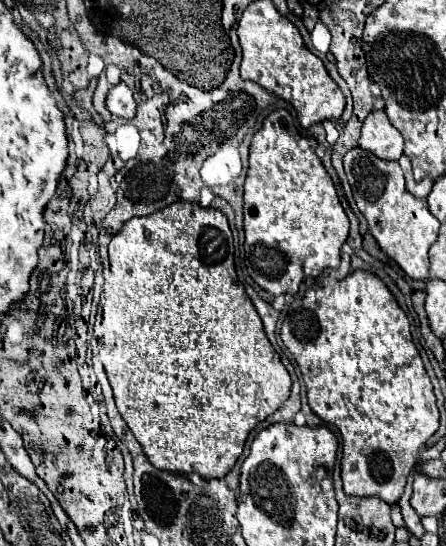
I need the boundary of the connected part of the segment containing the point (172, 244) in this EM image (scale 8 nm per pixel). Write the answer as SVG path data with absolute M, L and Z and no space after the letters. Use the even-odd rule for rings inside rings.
M176 202L170 204L164 210L158 210L156 214L150 214L146 218L132 218L128 220L122 230L110 240L108 244L108 254L110 254L110 276L104 282L104 292L102 292L102 332L98 338L100 344L100 360L104 364L108 382L114 390L114 400L118 406L120 416L140 442L146 458L158 468L166 470L172 474L180 476L190 476L190 474L200 474L202 478L224 478L230 468L236 464L238 456L244 450L244 442L250 434L250 430L266 420L270 414L274 414L290 396L292 380L284 364L280 362L278 352L272 348L272 344L266 338L262 320L252 306L250 298L246 296L244 288L238 284L236 270L234 270L234 244L232 244L232 232L228 226L228 220L222 212L214 208L202 208L196 202Z

